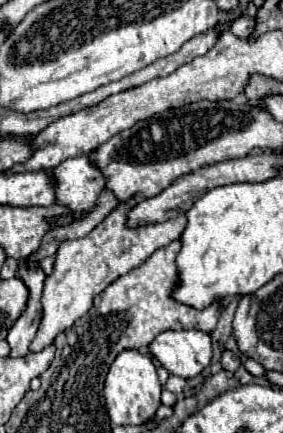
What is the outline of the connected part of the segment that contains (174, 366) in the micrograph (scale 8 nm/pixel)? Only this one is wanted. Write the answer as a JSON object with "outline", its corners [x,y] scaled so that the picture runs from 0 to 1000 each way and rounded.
{"outline":[[[594,760],[530,792],[530,811],[594,861],[664,875],[742,843],[749,788],[735,769],[700,760]]]}

